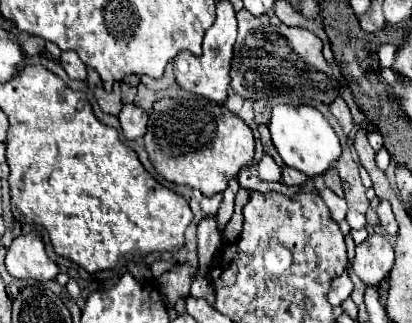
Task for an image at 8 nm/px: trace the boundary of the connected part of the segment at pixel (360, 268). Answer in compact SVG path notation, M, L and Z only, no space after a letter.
M370 234L368 240L356 246L352 270L364 284L378 286L390 274L392 264L394 264L392 244L380 234Z

